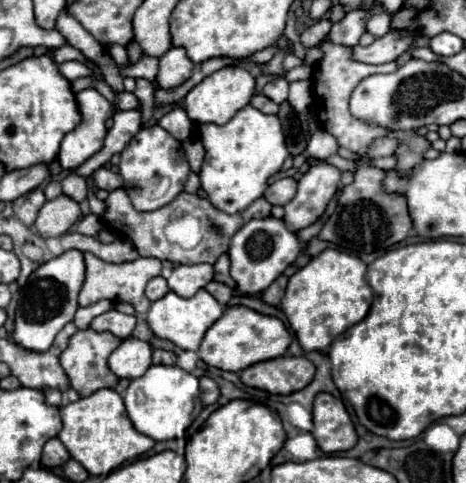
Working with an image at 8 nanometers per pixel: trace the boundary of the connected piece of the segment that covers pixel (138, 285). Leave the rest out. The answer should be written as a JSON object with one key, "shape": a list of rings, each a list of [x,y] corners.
{"shape":[[[84,253],[84,259],[86,259],[86,281],[84,281],[82,291],[80,291],[80,297],[78,297],[78,303],[82,307],[92,305],[92,303],[96,303],[100,299],[108,299],[108,301],[114,301],[116,299],[116,303],[122,303],[124,301],[124,303],[134,305],[134,309],[140,315],[144,315],[150,309],[150,303],[152,301],[144,295],[144,287],[146,287],[146,283],[152,277],[160,275],[160,271],[162,271],[162,261],[160,259],[156,259],[156,257],[138,257],[136,261],[120,263],[120,265],[106,263],[106,261],[98,259],[92,253]]]}

